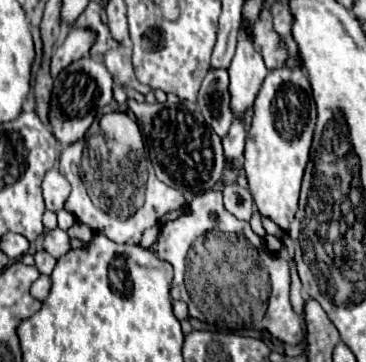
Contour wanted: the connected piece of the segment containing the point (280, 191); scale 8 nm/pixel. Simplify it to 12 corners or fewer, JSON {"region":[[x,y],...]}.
{"region":[[301,68],[267,74],[245,146],[249,190],[287,230],[315,130]]}

